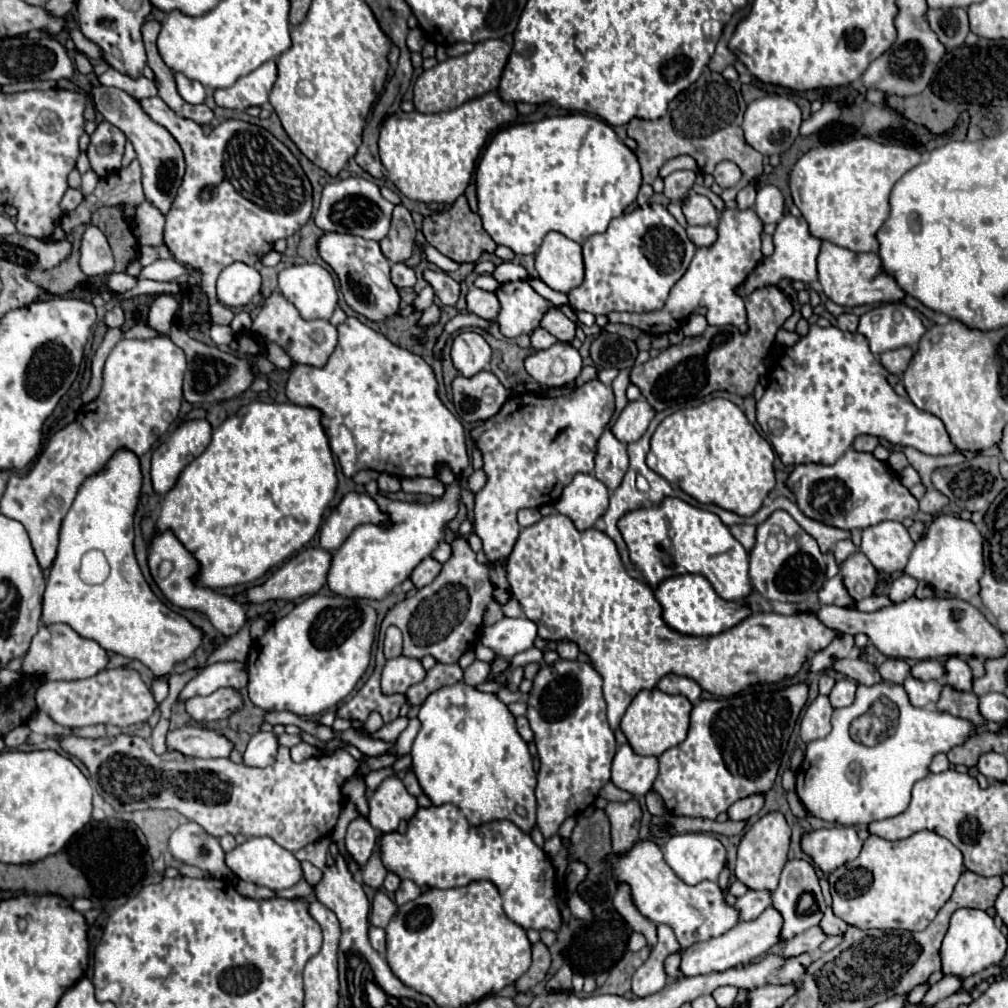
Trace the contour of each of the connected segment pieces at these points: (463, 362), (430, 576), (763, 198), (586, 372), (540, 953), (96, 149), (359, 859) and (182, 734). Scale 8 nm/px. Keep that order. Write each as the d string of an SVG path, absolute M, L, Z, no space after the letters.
M463 331L453 339L451 359L461 375L471 377L487 369L491 361L491 347L479 333Z
M425 557L425 559L413 569L411 581L413 581L413 585L415 585L417 589L421 589L421 587L429 585L429 583L439 575L439 571L441 571L441 563L435 561L435 559L431 559L431 557Z
M765 185L757 191L755 213L761 223L777 223L783 217L783 195L777 187Z
M583 367L581 375L579 375L571 385L573 385L573 387L581 387L581 385L593 381L593 379L597 379L597 369L595 369L595 367Z
M537 941L537 943L533 945L533 963L531 963L529 971L527 971L523 977L519 977L519 979L517 979L517 983L515 983L517 991L525 993L525 991L529 991L531 987L535 987L537 983L541 983L541 981L545 979L545 975L547 975L549 967L551 967L549 949L547 949L547 945L545 945L545 943Z
M107 121L97 123L97 129L91 135L87 155L89 155L93 171L99 177L107 177L109 173L121 169L125 143L127 143L125 135L115 125Z
M357 817L355 821L349 823L345 847L353 857L353 861L359 865L359 869L363 869L377 847L377 831L369 825L365 817Z
M181 727L167 733L167 747L189 757L229 757L235 743L213 729Z

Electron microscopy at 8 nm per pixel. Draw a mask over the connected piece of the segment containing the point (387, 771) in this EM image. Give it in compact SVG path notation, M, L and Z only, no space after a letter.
M391 768L380 769L376 772L372 771L367 775L362 775L360 773L360 770L358 770L358 774L364 778L365 783L367 784L367 788L372 791L375 790L383 780L395 775L394 771Z

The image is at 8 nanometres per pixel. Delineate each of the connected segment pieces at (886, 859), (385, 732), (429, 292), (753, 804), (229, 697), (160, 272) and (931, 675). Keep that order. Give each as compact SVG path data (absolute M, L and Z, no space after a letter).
M917 831L901 841L869 835L859 857L829 875L833 913L859 929L923 931L951 897L961 873L961 851L933 831Z
M399 717L399 719L395 719L395 721L383 725L383 727L381 727L375 735L371 735L371 737L385 739L385 741L395 741L395 739L399 737L399 733L407 727L407 723L409 723L409 717Z
M425 287L419 295L417 295L417 299L413 301L413 305L415 305L415 309L417 311L423 311L423 309L427 309L427 307L431 307L433 305L433 289L431 287Z
M755 793L755 795L749 795L737 803L733 803L727 811L729 819L733 821L741 821L741 819L751 819L755 813L759 813L765 805L765 795L763 793Z
M217 689L209 697L193 697L187 701L187 711L195 721L225 719L237 707L241 707L241 695L235 689Z
M157 259L151 265L141 267L141 271L137 275L137 281L141 281L141 279L151 279L151 281L177 281L181 277L187 277L187 271L185 271L185 265L183 263L177 263L175 259L167 259L167 261Z
M925 659L925 661L919 661L911 667L911 675L921 679L921 681L929 681L929 679L935 679L935 681L941 681L943 683L943 675L945 675L945 667L941 661L937 659Z

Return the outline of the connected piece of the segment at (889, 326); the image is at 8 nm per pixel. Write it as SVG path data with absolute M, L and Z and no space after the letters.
M887 303L859 317L857 331L869 339L873 355L897 347L917 347L927 331L921 319L905 303Z

